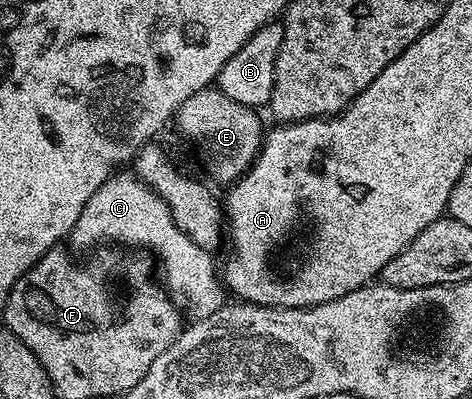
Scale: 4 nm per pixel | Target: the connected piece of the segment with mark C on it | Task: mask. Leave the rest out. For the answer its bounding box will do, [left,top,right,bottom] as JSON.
[67,170,227,314]

